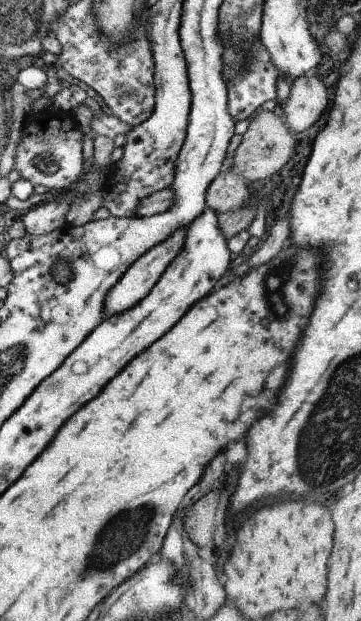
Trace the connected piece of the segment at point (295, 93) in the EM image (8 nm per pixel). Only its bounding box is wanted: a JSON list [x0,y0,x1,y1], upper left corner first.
[284,72,327,134]

